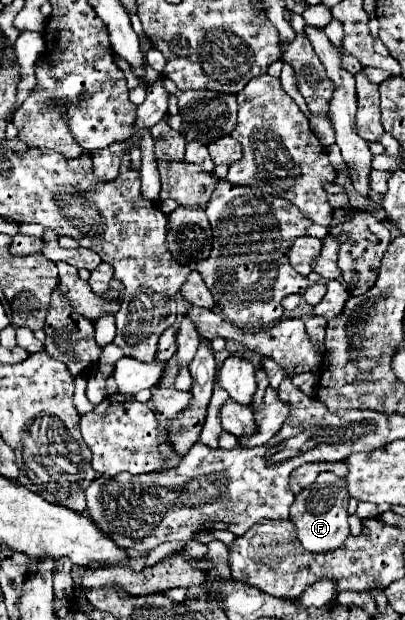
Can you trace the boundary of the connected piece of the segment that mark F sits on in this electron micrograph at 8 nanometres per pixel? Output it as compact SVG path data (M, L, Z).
M321 472L309 488L305 488L301 494L295 496L295 502L291 504L291 522L297 528L297 538L309 552L331 552L337 550L349 536L349 524L347 524L347 502L349 494L345 488L345 480L335 476L333 472Z

